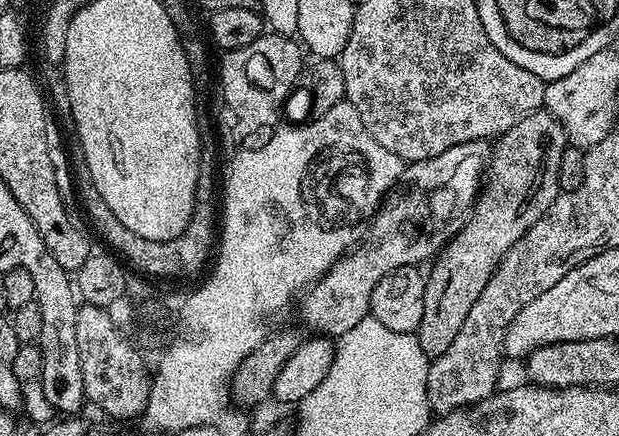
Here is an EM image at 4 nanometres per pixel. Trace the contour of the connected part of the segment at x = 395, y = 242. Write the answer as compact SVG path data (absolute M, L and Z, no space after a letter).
M488 141L455 144L439 156L410 162L400 183L385 195L380 210L371 218L371 229L356 248L342 256L332 268L300 295L301 322L306 331L334 340L351 332L359 320L370 317L369 305L375 284L395 268L420 267L460 232L477 201L491 146Z

